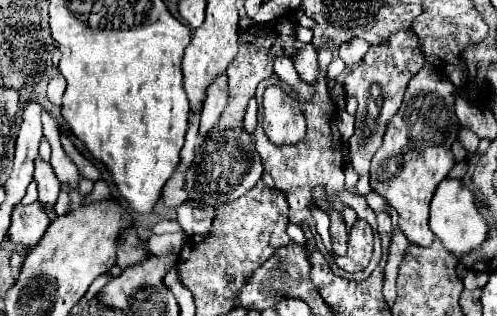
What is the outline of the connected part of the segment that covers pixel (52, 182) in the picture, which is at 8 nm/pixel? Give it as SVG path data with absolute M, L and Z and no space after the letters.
M41 157L35 159L35 181L39 187L39 201L45 203L47 207L53 207L57 201L61 183L59 183L57 175L53 173L53 167L47 161L43 161Z

